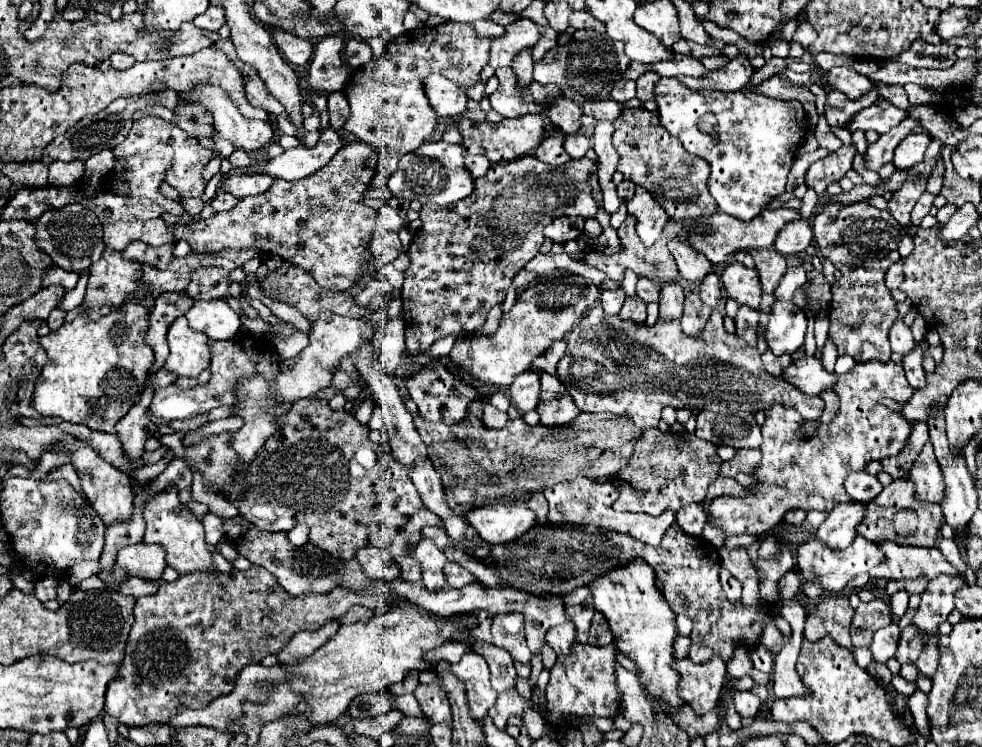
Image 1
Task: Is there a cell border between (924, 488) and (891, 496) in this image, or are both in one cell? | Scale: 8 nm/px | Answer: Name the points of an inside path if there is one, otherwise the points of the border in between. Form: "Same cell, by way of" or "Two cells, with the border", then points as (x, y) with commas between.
Two cells, with the border (908, 479), (911, 480), (911, 482), (914, 484), (914, 495), (917, 500), (920, 500), (920, 503), (940, 503)

